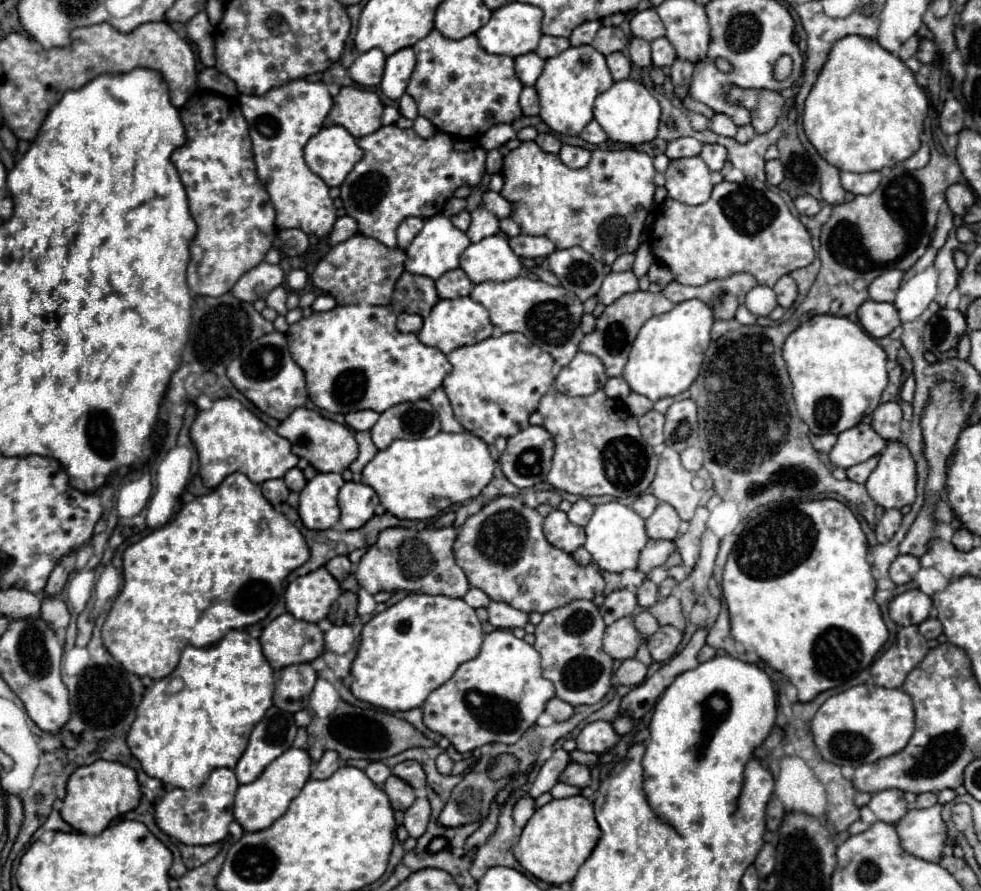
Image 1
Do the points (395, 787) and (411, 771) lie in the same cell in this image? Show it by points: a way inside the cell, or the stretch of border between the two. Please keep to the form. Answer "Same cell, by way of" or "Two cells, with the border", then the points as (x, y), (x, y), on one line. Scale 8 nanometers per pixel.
Two cells, with the border (392, 773), (395, 776), (398, 776), (399, 778), (405, 780), (407, 784), (410, 784), (416, 791), (420, 792)

